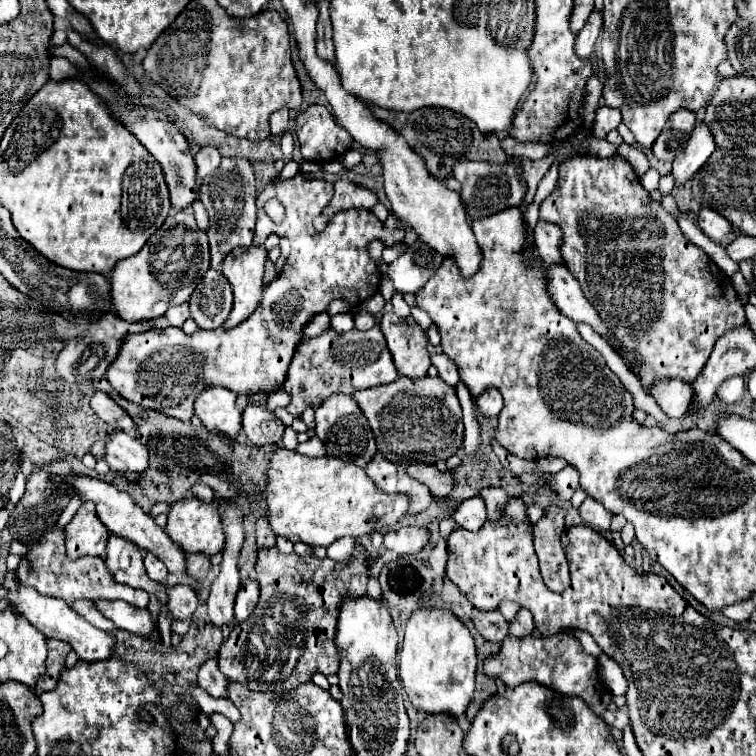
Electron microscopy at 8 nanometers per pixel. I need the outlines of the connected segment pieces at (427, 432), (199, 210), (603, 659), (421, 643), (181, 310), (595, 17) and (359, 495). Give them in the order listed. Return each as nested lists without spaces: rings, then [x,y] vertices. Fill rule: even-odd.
[[[397,377],[389,385],[365,389],[353,397],[367,417],[379,453],[395,465],[435,465],[439,461],[447,461],[463,445],[461,405],[455,387],[447,385],[441,377]]]
[[[195,199],[195,201],[191,203],[191,211],[193,211],[193,217],[195,217],[195,221],[197,221],[197,227],[199,227],[201,231],[205,231],[205,225],[209,225],[209,221],[207,221],[205,207],[201,205],[199,199]]]
[[[601,653],[601,655],[597,657],[597,661],[599,661],[601,679],[603,679],[603,683],[609,687],[609,691],[611,691],[613,695],[625,695],[625,691],[627,691],[627,681],[625,681],[625,675],[623,675],[619,663],[613,661],[611,657],[607,657],[605,653]]]
[[[419,607],[411,613],[399,653],[399,675],[413,707],[425,713],[465,715],[475,691],[475,643],[469,629],[449,609]]]
[[[177,305],[173,309],[169,309],[169,313],[165,313],[165,319],[169,321],[169,325],[173,327],[181,327],[187,319],[189,319],[189,305]]]
[[[593,11],[585,23],[585,27],[579,31],[577,35],[577,43],[575,43],[575,53],[579,57],[591,57],[593,53],[593,45],[597,41],[597,35],[603,27],[603,13],[601,11]]]
[[[279,447],[273,453],[265,475],[269,525],[275,535],[283,535],[291,543],[303,541],[307,545],[329,547],[335,539],[347,535],[371,535],[373,531],[403,519],[409,507],[405,495],[381,493],[361,467],[351,461],[337,461],[335,457],[311,459],[297,451]]]

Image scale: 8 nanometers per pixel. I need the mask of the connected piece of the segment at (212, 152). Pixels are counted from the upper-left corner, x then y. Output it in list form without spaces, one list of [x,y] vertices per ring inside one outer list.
[[[205,147],[205,149],[197,149],[195,153],[195,165],[197,165],[197,181],[201,183],[207,175],[213,175],[219,167],[219,161],[221,161],[221,155],[217,149],[213,147]]]

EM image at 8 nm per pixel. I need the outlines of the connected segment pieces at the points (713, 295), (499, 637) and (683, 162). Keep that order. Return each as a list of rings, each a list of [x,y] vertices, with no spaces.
[[[577,155],[561,163],[557,187],[541,203],[539,217],[561,227],[561,253],[569,273],[579,281],[585,297],[601,313],[601,319],[621,337],[621,345],[633,357],[641,357],[645,377],[653,377],[653,381],[657,377],[681,377],[693,383],[705,367],[717,337],[747,323],[743,303],[731,279],[719,271],[703,249],[685,239],[677,221],[667,211],[651,209],[649,193],[641,187],[639,177],[621,155],[607,159]]]
[[[471,609],[471,621],[475,625],[475,629],[493,643],[501,643],[507,635],[509,635],[509,623],[505,621],[505,617],[499,611],[479,611],[479,609]]]
[[[703,121],[697,123],[697,127],[693,129],[689,139],[691,141],[687,143],[687,147],[673,161],[671,175],[673,175],[677,187],[683,185],[685,181],[689,181],[703,167],[703,163],[709,159],[709,155],[715,151],[713,137]]]

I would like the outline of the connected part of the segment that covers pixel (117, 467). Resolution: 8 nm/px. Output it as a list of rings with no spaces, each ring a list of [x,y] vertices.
[[[113,429],[109,433],[103,459],[109,463],[111,471],[143,473],[149,467],[147,447],[141,441],[137,441],[135,437],[129,437],[127,433],[123,433],[119,429]]]

